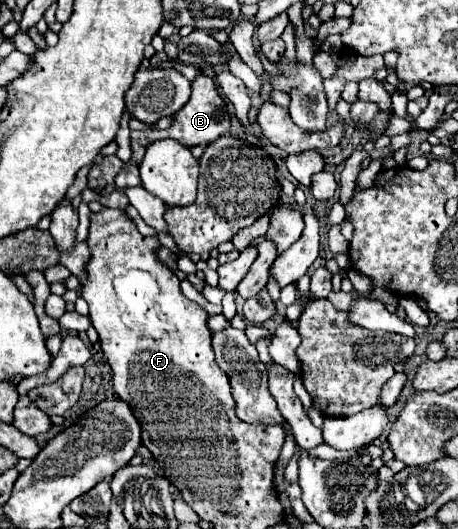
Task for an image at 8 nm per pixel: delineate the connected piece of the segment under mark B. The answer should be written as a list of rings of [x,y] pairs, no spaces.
[[[199,75],[195,81],[193,81],[193,93],[191,93],[191,99],[187,101],[187,105],[175,113],[175,121],[169,129],[161,131],[161,129],[147,129],[147,131],[131,131],[131,147],[133,147],[133,161],[139,163],[143,159],[143,153],[145,153],[145,147],[157,139],[175,139],[187,147],[193,147],[193,145],[209,145],[211,141],[215,141],[221,133],[227,133],[229,131],[229,115],[227,115],[227,109],[225,109],[225,101],[221,99],[219,91],[217,91],[217,85],[211,77],[207,75]]]

